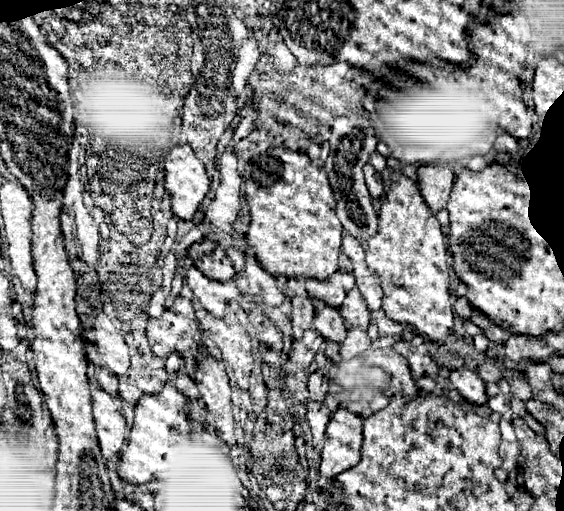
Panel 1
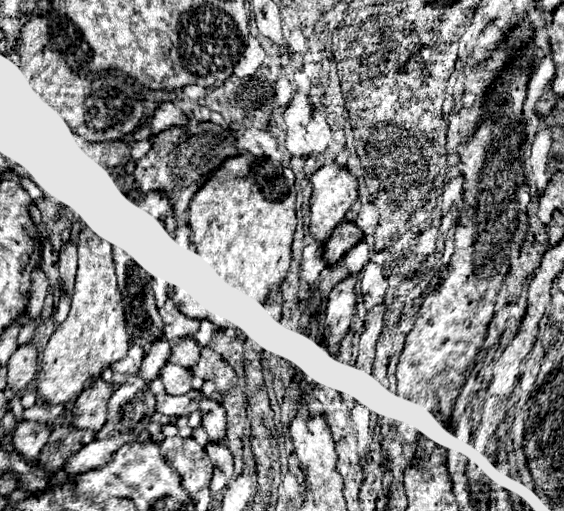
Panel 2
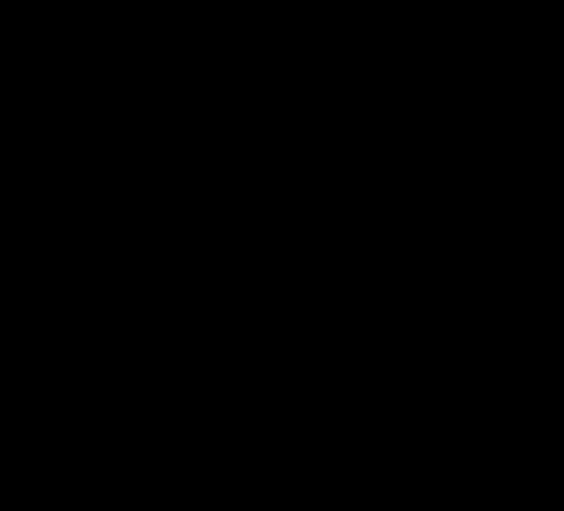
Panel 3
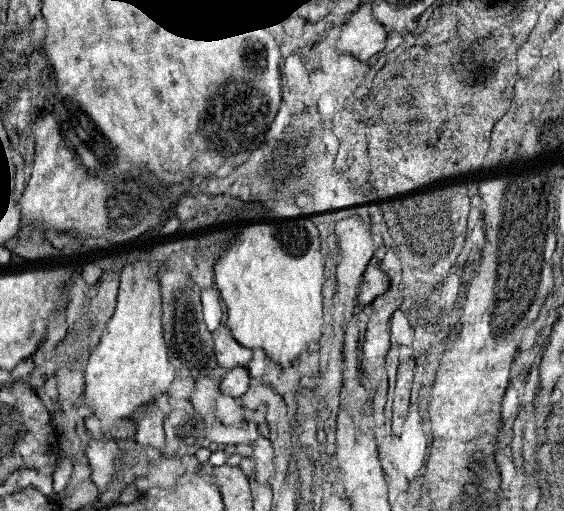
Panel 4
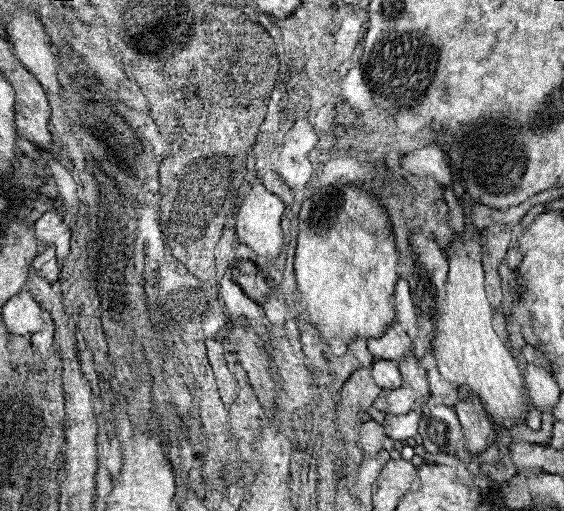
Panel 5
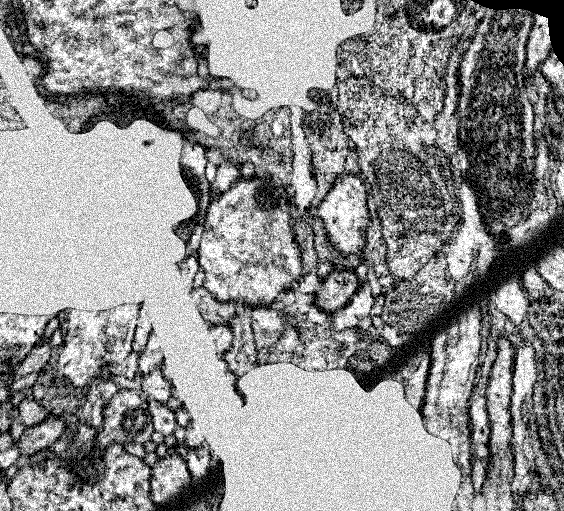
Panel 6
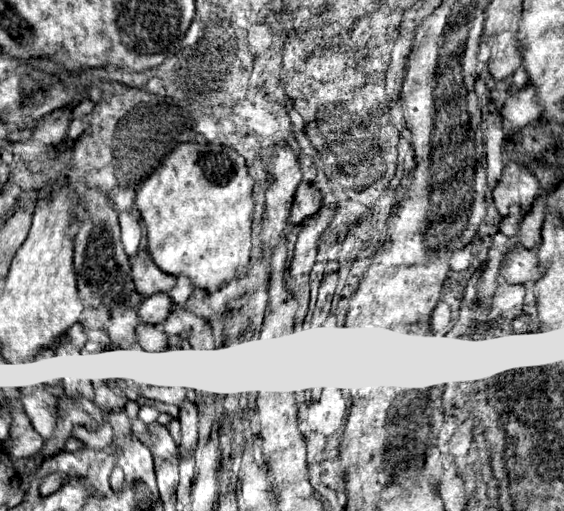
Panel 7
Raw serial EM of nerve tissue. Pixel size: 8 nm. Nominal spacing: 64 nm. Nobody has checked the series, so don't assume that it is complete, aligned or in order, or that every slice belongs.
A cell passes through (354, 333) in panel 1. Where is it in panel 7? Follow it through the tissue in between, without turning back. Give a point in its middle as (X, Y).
(153, 339)

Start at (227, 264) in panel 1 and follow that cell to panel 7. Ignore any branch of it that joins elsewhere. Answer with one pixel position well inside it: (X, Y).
(308, 201)

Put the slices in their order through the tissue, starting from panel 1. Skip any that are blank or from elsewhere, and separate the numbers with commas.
1, 6, 5, 2, 4, 7

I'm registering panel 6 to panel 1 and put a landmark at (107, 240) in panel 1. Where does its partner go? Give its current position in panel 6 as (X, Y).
(438, 268)

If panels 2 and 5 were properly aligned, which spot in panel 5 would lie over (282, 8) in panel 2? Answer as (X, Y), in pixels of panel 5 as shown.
(329, 36)

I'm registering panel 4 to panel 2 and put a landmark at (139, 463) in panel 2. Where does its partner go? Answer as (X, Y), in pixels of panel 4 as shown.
(194, 487)

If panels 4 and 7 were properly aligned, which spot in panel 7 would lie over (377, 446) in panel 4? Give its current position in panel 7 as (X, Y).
(296, 411)

